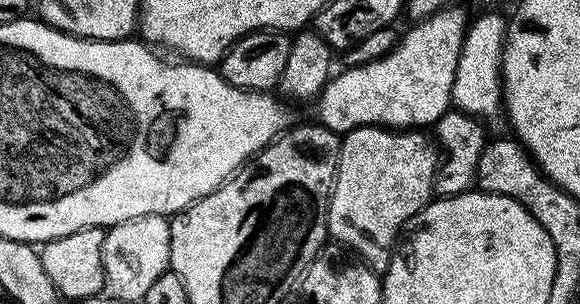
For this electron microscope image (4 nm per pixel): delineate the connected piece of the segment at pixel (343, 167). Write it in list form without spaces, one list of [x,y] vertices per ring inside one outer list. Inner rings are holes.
[[[362,125],[339,142],[335,183],[327,203],[327,231],[380,275],[387,272],[393,246],[407,221],[422,211],[435,193],[441,157],[432,138],[423,133]]]

